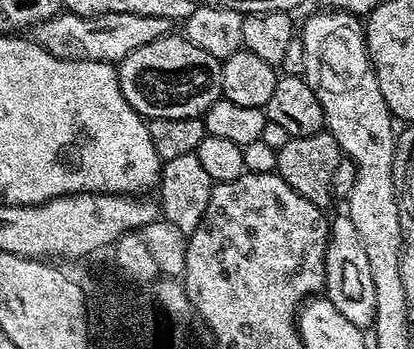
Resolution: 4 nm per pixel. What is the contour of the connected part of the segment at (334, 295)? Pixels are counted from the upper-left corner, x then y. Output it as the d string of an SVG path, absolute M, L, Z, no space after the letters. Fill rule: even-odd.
M345 214L330 221L331 239L327 249L327 286L325 299L333 302L348 322L353 326L367 330L374 325L377 314L377 289L373 287L373 273L369 271L369 258L365 254L365 245L357 235L353 222Z

